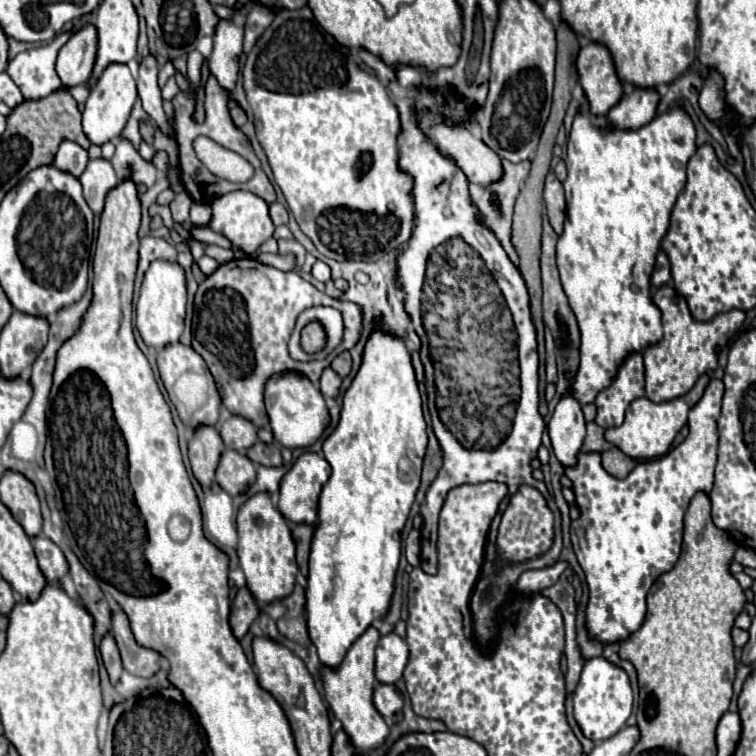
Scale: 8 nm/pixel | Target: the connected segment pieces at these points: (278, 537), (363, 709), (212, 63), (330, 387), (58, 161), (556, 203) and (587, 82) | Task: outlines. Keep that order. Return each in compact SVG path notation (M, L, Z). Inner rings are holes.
M255 493L237 511L237 531L239 531L239 565L247 577L247 587L261 603L271 603L285 599L295 585L297 561L295 561L295 541L287 519L271 503L269 493Z
M369 627L345 653L345 659L339 663L339 667L321 667L319 679L323 681L325 699L335 713L335 717L343 723L345 733L351 737L357 751L369 751L373 747L379 747L385 737L389 735L389 727L379 715L379 711L373 705L373 689L375 689L375 649L379 643L379 631L375 627Z
M221 19L213 37L213 53L209 57L209 71L219 81L219 87L229 93L229 113L237 127L247 121L245 111L233 99L233 89L239 77L239 55L243 53L243 29L237 27L231 19ZM243 113L243 121L241 121Z
M327 367L321 375L321 393L335 397L339 393L339 387L341 387L341 377L331 367Z
M63 139L63 143L59 145L59 151L55 155L55 165L59 169L69 171L75 177L81 177L87 161L89 161L89 155L83 147L79 147L79 143L71 143L69 139Z
M549 173L545 179L545 205L551 227L555 229L557 235L561 235L565 221L565 191L561 181L553 173Z
M599 43L585 45L577 55L577 73L587 109L597 117L607 115L623 93L623 85L615 73L609 51Z

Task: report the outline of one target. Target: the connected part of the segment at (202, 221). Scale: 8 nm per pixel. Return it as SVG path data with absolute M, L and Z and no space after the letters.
M193 203L189 219L195 225L209 225L211 223L211 207L207 203Z

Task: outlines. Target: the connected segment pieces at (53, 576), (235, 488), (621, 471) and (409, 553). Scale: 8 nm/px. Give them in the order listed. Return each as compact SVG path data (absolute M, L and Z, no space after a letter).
M35 535L31 539L31 543L33 543L33 549L35 549L37 561L39 561L39 569L43 571L47 583L59 581L69 571L61 549L51 539L47 539L45 535Z
M225 449L215 473L215 481L229 495L239 495L255 481L255 463L235 449Z
M611 447L609 451L603 451L601 457L603 457L603 469L605 469L609 475L619 477L619 479L627 477L627 475L631 473L631 469L637 465L635 459L623 455L617 447Z
M413 529L405 541L405 557L407 557L407 563L413 567L420 565L420 553L421 553L421 532L420 530Z

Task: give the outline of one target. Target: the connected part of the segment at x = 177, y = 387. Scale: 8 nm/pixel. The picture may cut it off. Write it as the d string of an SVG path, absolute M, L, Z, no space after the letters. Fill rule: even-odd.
M173 343L157 351L157 367L169 398L185 425L215 425L215 421L219 419L221 399L216 383L208 367L205 367L203 357L183 343Z

